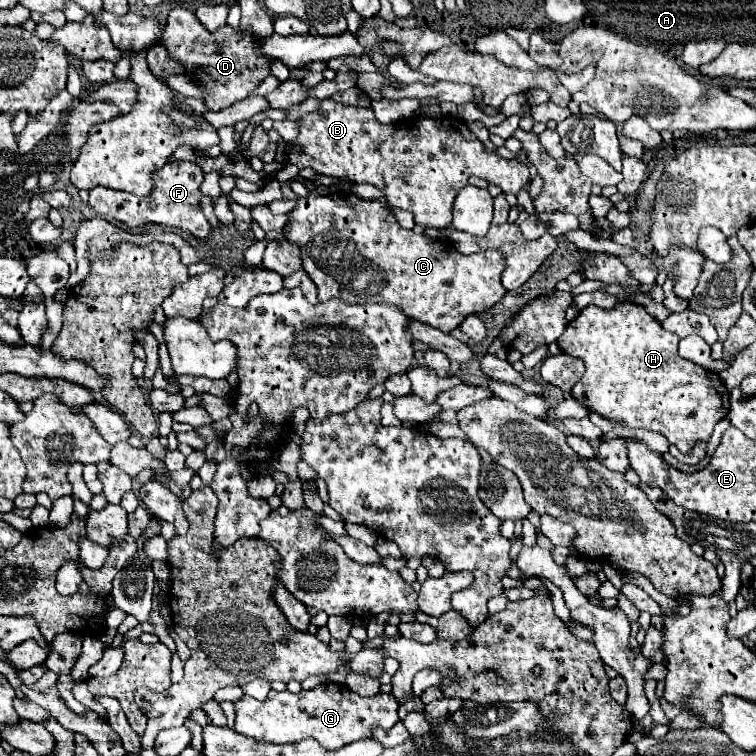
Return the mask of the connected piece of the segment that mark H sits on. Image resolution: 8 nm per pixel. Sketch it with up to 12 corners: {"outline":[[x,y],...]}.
{"outline":[[593,304],[557,344],[577,402],[687,452],[727,416],[715,372],[643,306]]}

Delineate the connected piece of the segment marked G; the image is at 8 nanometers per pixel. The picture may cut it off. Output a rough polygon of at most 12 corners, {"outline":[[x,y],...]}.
{"outline":[[325,682],[235,702],[235,732],[339,750],[393,728],[391,694]]}

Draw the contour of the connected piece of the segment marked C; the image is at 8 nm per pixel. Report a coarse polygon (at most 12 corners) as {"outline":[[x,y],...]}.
{"outline":[[353,192],[285,230],[321,302],[391,302],[451,332],[495,306],[505,258],[463,256]]}

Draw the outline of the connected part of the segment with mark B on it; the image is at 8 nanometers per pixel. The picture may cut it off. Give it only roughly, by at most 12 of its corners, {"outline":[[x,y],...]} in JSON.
{"outline":[[331,98],[289,164],[373,184],[447,228],[473,172],[517,194],[529,170],[455,116],[381,124]]}

